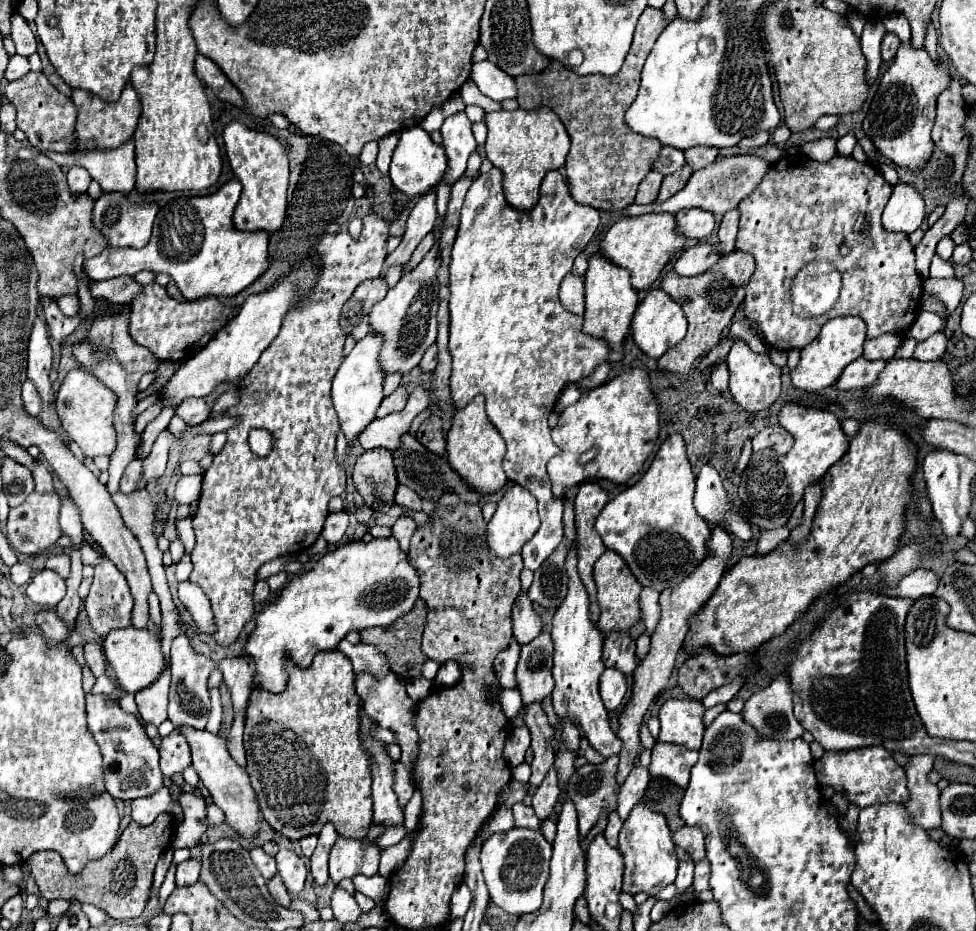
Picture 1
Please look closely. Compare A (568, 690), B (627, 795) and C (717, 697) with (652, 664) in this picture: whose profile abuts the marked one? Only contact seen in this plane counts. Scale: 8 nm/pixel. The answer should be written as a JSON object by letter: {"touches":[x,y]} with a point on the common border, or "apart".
{"A":{"touches":[621,742]},"B":{"touches":[628,774]},"C":"apart"}

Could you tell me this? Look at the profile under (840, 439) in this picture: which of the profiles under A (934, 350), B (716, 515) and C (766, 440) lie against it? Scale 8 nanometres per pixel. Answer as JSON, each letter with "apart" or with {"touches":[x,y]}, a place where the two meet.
{"A":"apart","B":{"touches":[748,523]},"C":{"touches":[793,441]}}

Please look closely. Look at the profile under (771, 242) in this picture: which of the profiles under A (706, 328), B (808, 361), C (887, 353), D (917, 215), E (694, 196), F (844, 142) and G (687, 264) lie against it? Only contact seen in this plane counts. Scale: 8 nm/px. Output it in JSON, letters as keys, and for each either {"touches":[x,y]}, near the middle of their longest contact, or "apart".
{"A":{"touches":[753,271]},"B":{"touches":[838,316]},"C":{"touches":[884,334]},"D":{"touches":[882,214]},"E":{"touches":[757,187]},"F":{"touches":[843,156]},"G":"apart"}

